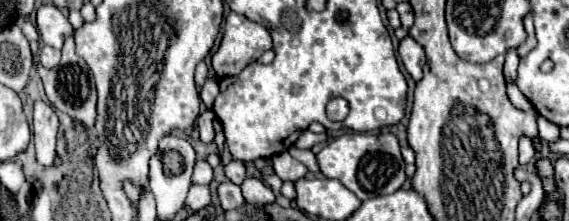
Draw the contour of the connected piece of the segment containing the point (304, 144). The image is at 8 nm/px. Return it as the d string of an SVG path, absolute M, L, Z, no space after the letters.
M304 130L304 132L300 134L300 138L296 140L296 148L300 148L300 150L310 150L314 144L324 142L326 138L328 138L328 134L312 134L310 130Z

